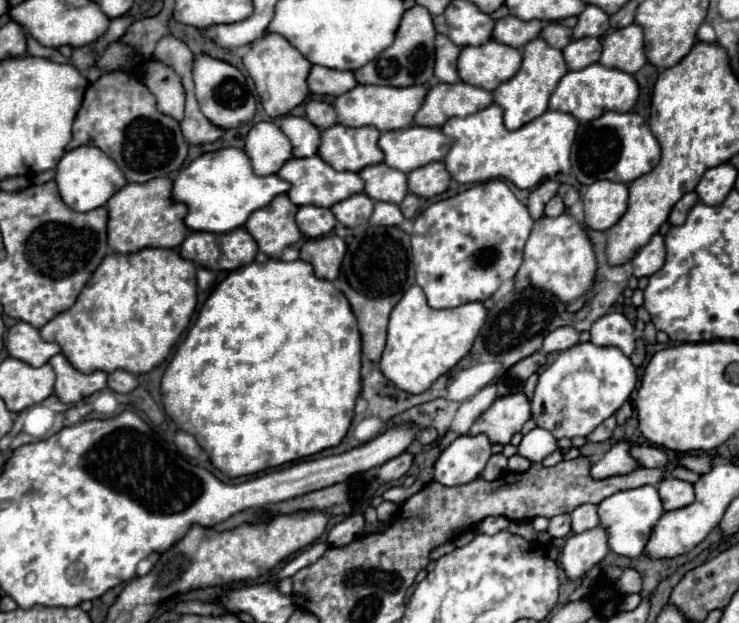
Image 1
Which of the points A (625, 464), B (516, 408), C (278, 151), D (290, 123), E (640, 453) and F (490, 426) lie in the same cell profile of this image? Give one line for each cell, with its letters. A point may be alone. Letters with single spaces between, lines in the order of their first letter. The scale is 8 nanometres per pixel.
A
B F
C
D
E

